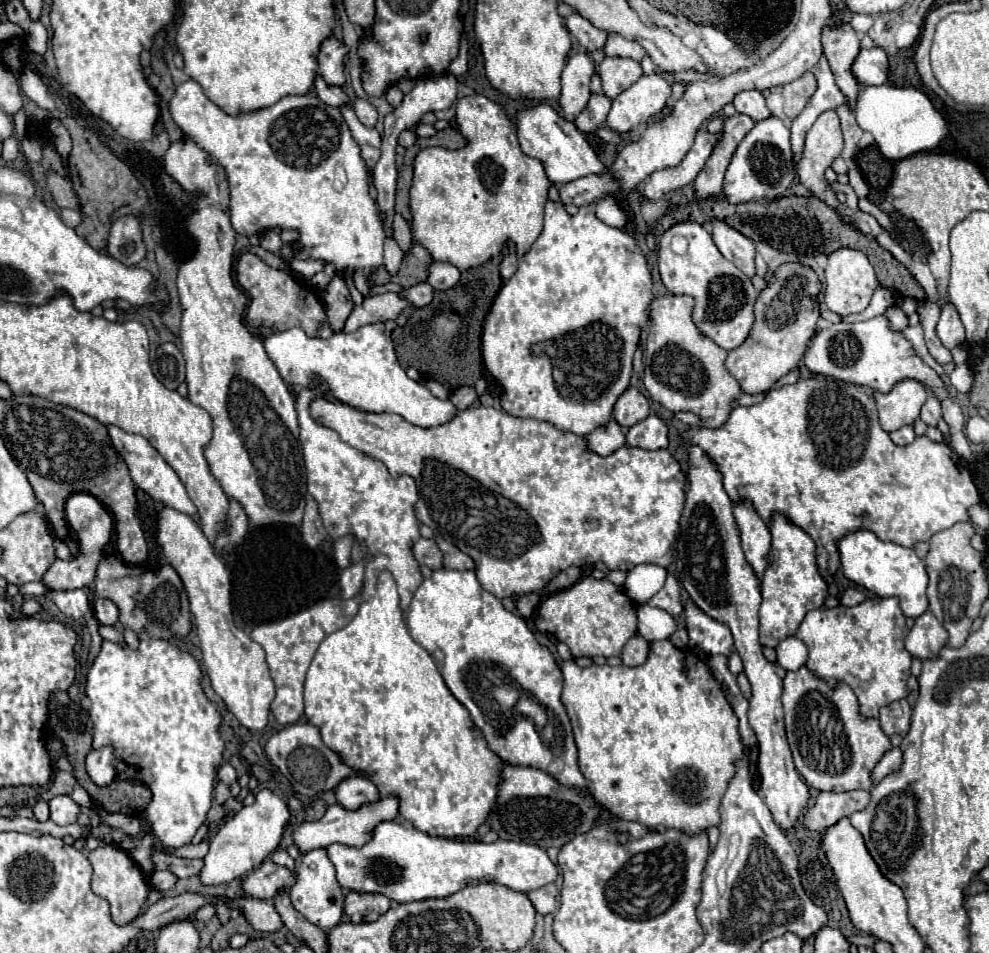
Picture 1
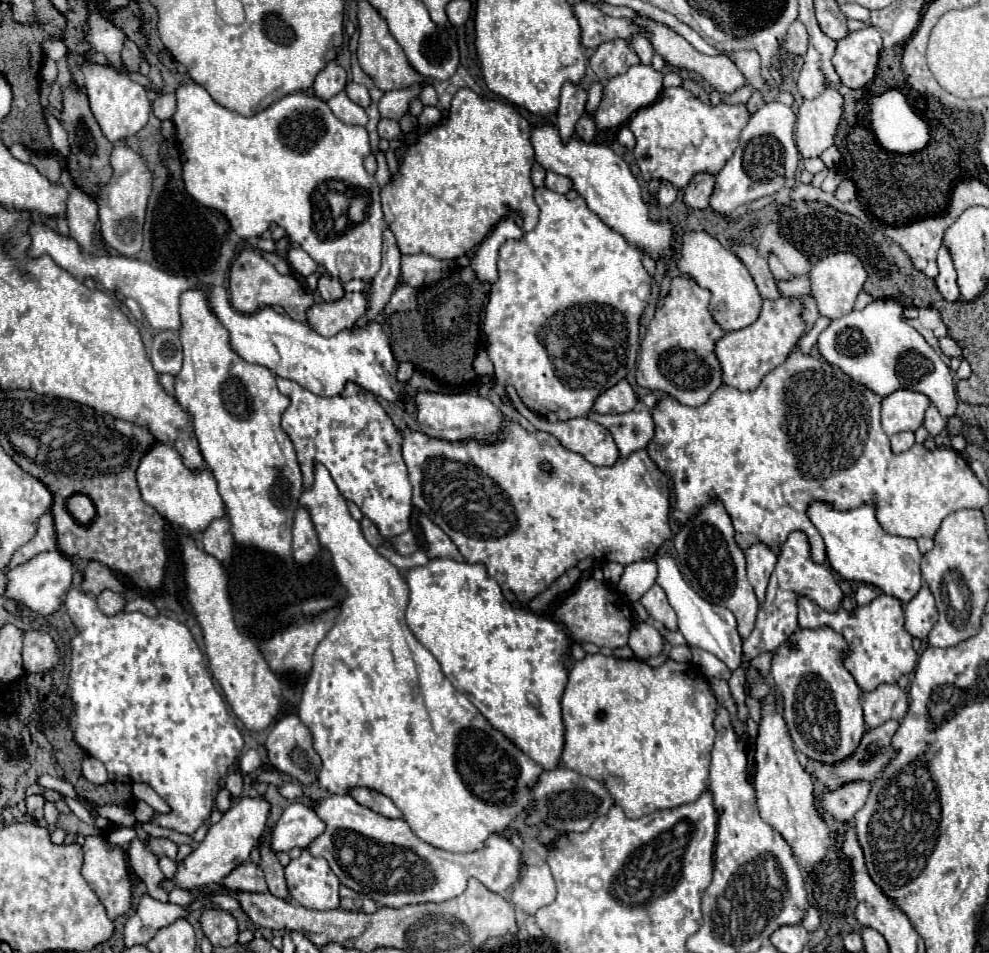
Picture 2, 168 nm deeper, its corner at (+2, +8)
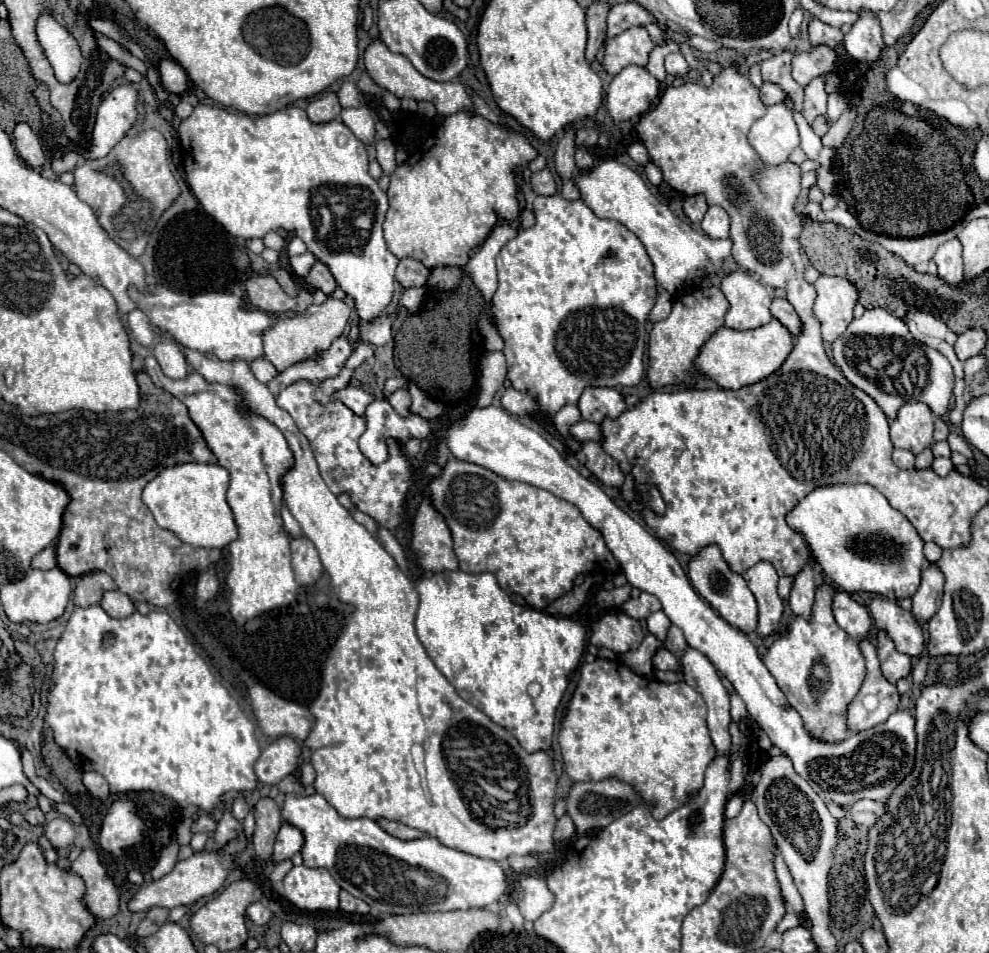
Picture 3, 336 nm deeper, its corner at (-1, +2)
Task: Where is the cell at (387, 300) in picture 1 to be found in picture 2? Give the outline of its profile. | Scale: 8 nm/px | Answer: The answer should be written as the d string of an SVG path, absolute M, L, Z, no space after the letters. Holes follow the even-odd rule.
M351 292L335 302L315 302L307 310L307 324L321 336L335 336L351 328L365 314L365 294Z

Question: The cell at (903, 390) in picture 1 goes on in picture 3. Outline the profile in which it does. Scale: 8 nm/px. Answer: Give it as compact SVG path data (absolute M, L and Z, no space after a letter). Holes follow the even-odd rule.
M906 402L894 420L890 420L890 440L896 448L906 448L918 454L932 444L934 416L922 402Z

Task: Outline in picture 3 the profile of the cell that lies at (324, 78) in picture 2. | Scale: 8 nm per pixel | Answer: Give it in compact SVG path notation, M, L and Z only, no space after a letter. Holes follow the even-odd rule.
M326 92L322 96L318 96L316 100L312 100L306 108L310 120L314 122L326 122L326 120L336 120L340 116L340 102L336 92Z

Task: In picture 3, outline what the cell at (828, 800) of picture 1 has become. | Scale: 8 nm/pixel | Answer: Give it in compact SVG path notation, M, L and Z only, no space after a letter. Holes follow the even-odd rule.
M858 800L854 804L850 804L850 818L854 820L854 824L858 826L866 826L870 828L878 816L882 816L886 812L886 806L882 802L874 802L874 800Z

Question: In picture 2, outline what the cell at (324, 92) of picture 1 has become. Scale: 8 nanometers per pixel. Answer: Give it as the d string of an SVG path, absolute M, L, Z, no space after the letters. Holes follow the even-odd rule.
M339 92L337 96L333 96L331 100L327 100L327 104L329 104L333 114L341 122L347 122L347 124L353 124L353 126L365 126L367 124L367 112L365 112L365 108L361 108L355 102L351 102L345 92Z

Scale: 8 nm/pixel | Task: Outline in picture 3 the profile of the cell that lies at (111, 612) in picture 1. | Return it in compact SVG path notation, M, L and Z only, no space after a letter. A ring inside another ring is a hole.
M112 590L112 592L106 592L100 606L104 608L104 612L112 618L126 618L130 614L136 612L136 606L134 602L120 590Z

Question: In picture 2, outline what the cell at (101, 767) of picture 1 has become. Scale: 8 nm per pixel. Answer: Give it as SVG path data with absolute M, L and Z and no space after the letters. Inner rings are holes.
M91 756L83 758L83 776L93 784L105 784L107 782L107 770L105 770L103 762L99 762L97 758L91 758Z

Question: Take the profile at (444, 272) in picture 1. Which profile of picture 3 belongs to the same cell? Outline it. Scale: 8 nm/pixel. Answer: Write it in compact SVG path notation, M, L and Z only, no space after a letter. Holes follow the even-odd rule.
M404 258L398 262L396 268L396 280L404 286L404 288L424 288L428 284L430 278L430 270L412 258Z

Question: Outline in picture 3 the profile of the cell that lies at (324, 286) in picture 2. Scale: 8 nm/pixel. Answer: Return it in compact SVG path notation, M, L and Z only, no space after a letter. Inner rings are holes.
M316 262L310 270L310 274L306 276L306 282L318 290L322 290L326 296L332 296L332 292L336 290L336 280L334 276L330 274L330 270L322 264L322 262Z

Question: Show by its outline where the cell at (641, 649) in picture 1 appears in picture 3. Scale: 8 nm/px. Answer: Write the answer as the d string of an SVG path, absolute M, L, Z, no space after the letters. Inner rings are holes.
M658 648L656 654L652 656L652 666L656 670L676 670L678 668L678 660L666 648Z

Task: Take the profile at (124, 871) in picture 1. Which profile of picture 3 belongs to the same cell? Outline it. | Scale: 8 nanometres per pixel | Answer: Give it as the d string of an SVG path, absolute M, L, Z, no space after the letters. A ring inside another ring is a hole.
M84 850L74 862L72 872L86 884L86 906L98 918L112 918L120 912L122 890L108 876L96 850Z

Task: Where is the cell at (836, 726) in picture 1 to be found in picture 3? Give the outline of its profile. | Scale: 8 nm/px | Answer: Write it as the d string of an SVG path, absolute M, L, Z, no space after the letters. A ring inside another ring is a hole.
M824 584L816 590L812 618L802 620L800 616L796 616L790 622L788 634L776 638L768 646L762 660L770 670L770 674L776 678L782 692L786 694L788 702L802 716L806 732L822 742L838 744L848 736L846 708L854 700L866 678L866 666L858 642L850 638L842 628L838 628L830 606L832 606L832 586ZM818 662L822 662L826 668L828 674L826 680L818 680L812 674L812 668Z

